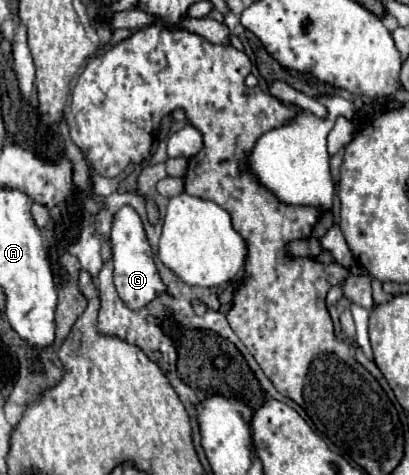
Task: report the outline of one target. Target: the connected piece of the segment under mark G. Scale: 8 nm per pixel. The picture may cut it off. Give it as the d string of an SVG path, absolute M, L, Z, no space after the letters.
M122 206L114 214L112 228L110 228L110 246L112 246L112 264L114 264L114 286L118 296L130 310L134 312L142 310L158 294L164 294L168 290L154 264L154 254L148 244L148 236L144 232L142 220L132 206Z

